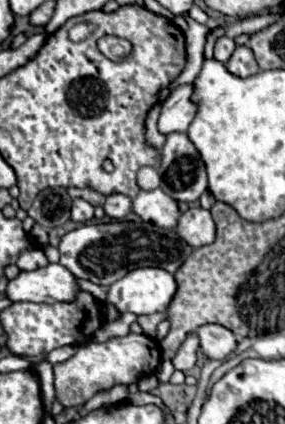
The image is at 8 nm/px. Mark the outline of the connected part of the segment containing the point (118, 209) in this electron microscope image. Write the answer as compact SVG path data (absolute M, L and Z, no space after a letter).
M113 193L107 197L103 209L111 219L123 219L127 213L131 213L131 199L127 195Z

